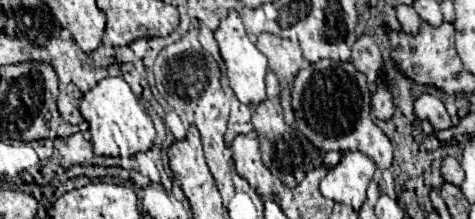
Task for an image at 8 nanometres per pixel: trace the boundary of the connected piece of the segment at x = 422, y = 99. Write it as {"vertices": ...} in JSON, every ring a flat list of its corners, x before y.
{"vertices":[[420,94,414,100,414,114,420,120,430,120,434,130,446,130,452,126,442,100,438,100,436,96,430,96,430,94]]}

